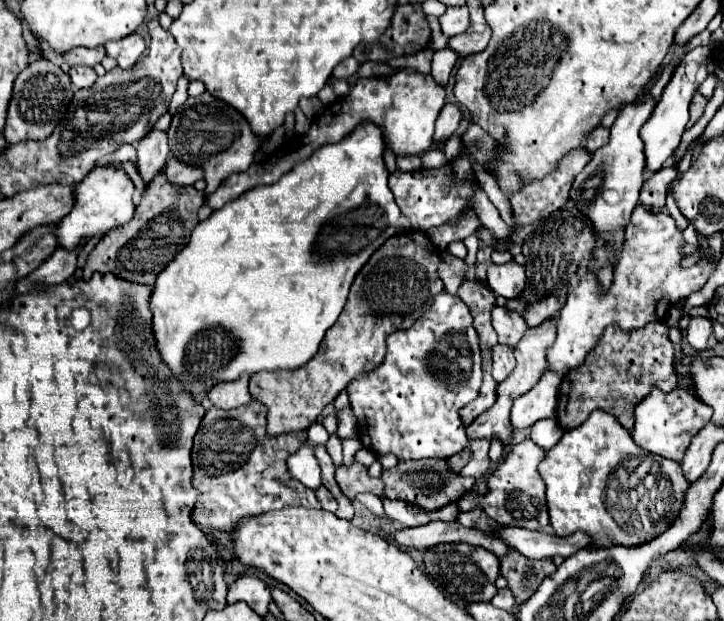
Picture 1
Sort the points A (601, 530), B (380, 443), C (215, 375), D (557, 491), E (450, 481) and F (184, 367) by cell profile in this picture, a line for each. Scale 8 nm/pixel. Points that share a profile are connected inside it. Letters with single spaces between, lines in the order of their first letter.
A D
B
C F
E

